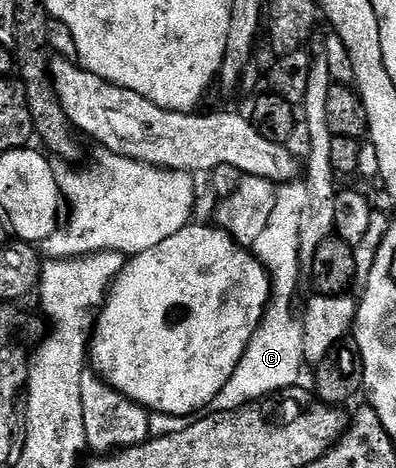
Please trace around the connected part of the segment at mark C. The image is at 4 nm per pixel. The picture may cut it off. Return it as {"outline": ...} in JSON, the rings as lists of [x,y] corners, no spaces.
{"outline":[[[295,178],[277,187],[274,214],[270,214],[266,230],[262,230],[254,245],[254,255],[264,263],[272,279],[272,296],[268,300],[262,322],[258,330],[254,330],[234,374],[216,395],[215,411],[232,412],[254,400],[291,389],[297,383],[292,377],[292,346],[304,346],[304,321],[298,304],[296,308],[296,295],[300,292],[302,265],[299,238],[302,234],[302,214],[306,214],[306,202],[310,202],[310,194],[303,179]]]}

